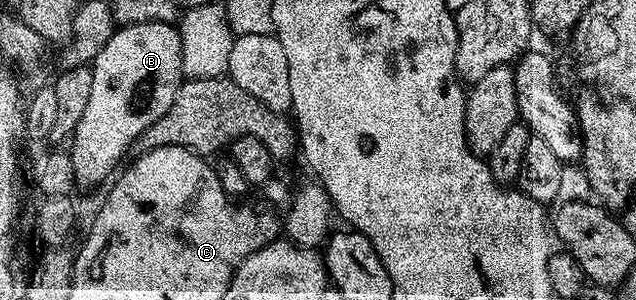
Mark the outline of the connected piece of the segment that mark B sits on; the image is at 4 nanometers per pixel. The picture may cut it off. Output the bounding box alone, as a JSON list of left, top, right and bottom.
[69,23,185,188]

